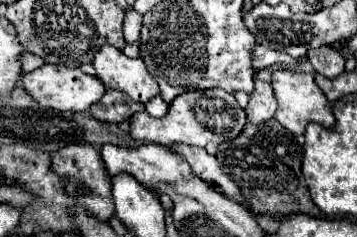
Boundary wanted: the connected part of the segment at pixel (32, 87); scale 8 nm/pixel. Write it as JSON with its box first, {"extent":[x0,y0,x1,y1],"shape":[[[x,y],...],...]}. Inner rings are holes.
{"extent":[23,65,105,113],"shape":[[[43,65],[31,73],[23,73],[23,87],[31,97],[35,97],[39,105],[57,111],[75,111],[75,113],[89,111],[89,107],[101,101],[101,97],[105,95],[105,85],[97,77],[91,77],[81,69],[73,69],[65,65]]]}

